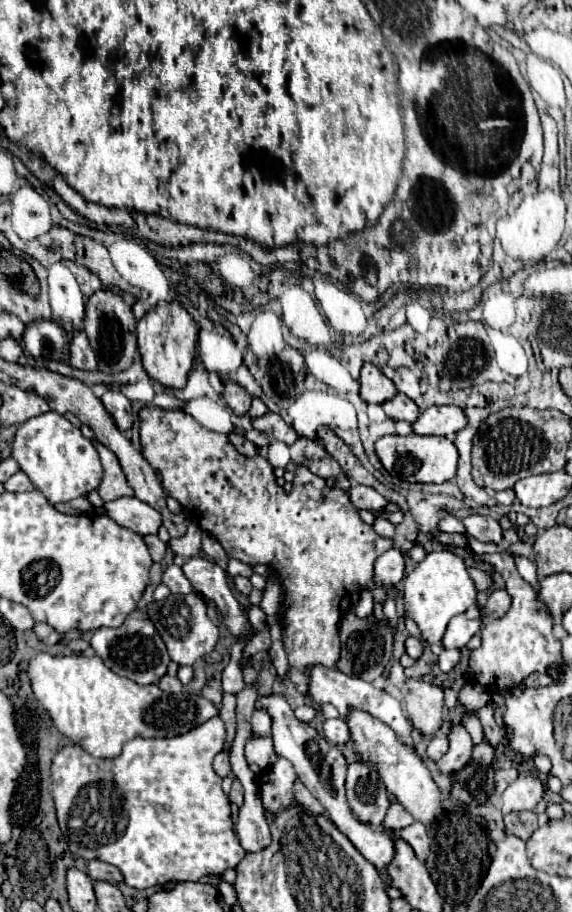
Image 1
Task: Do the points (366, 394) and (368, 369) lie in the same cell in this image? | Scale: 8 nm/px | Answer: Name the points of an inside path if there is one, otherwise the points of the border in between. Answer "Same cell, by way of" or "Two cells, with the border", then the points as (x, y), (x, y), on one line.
Same cell, by way of (365, 375)

